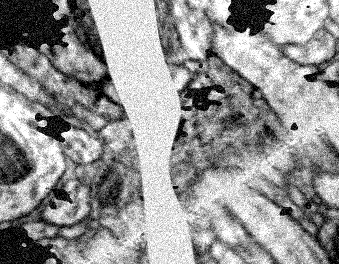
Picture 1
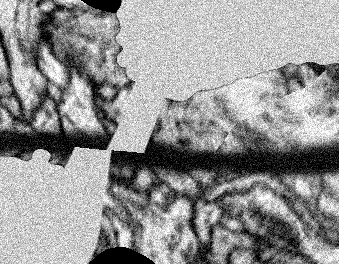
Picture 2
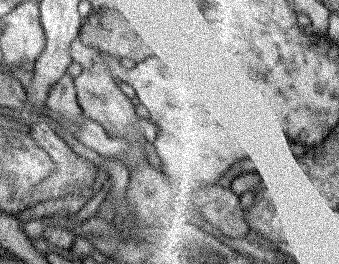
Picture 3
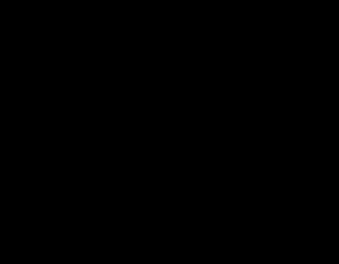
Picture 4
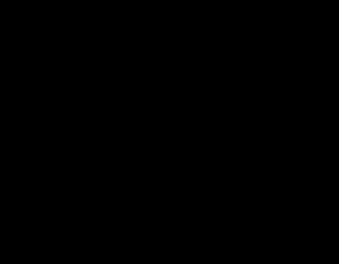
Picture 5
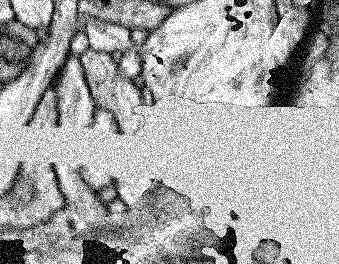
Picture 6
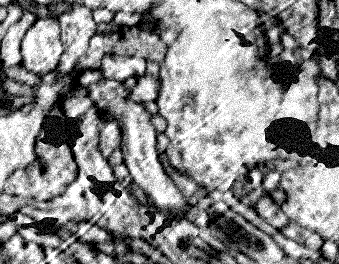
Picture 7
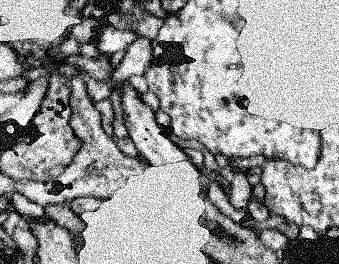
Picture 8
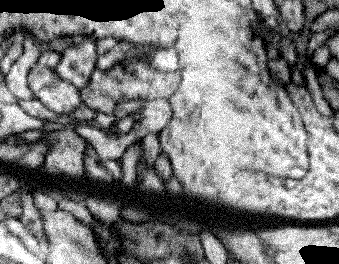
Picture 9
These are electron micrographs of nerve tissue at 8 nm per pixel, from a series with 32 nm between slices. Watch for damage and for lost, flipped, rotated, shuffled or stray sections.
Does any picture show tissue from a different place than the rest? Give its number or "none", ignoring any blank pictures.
1

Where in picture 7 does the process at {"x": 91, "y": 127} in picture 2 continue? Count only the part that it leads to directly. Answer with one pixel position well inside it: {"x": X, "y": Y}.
{"x": 112, "y": 96}

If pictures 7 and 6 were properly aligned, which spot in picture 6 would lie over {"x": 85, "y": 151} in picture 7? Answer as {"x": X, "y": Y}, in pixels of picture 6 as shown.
{"x": 72, "y": 179}

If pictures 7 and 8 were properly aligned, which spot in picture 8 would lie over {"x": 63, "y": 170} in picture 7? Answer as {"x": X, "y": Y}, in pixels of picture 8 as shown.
{"x": 61, "y": 148}

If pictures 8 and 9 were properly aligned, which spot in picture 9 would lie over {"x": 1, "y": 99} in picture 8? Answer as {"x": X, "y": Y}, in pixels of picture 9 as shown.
{"x": 11, "y": 148}

